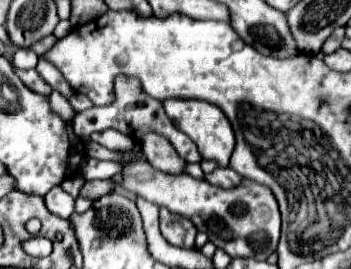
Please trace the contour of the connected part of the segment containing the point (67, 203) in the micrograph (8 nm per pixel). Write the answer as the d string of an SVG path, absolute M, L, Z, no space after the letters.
M61 185L53 187L47 195L45 195L45 205L51 213L63 217L63 219L69 219L73 213L75 213L75 199L61 189Z

